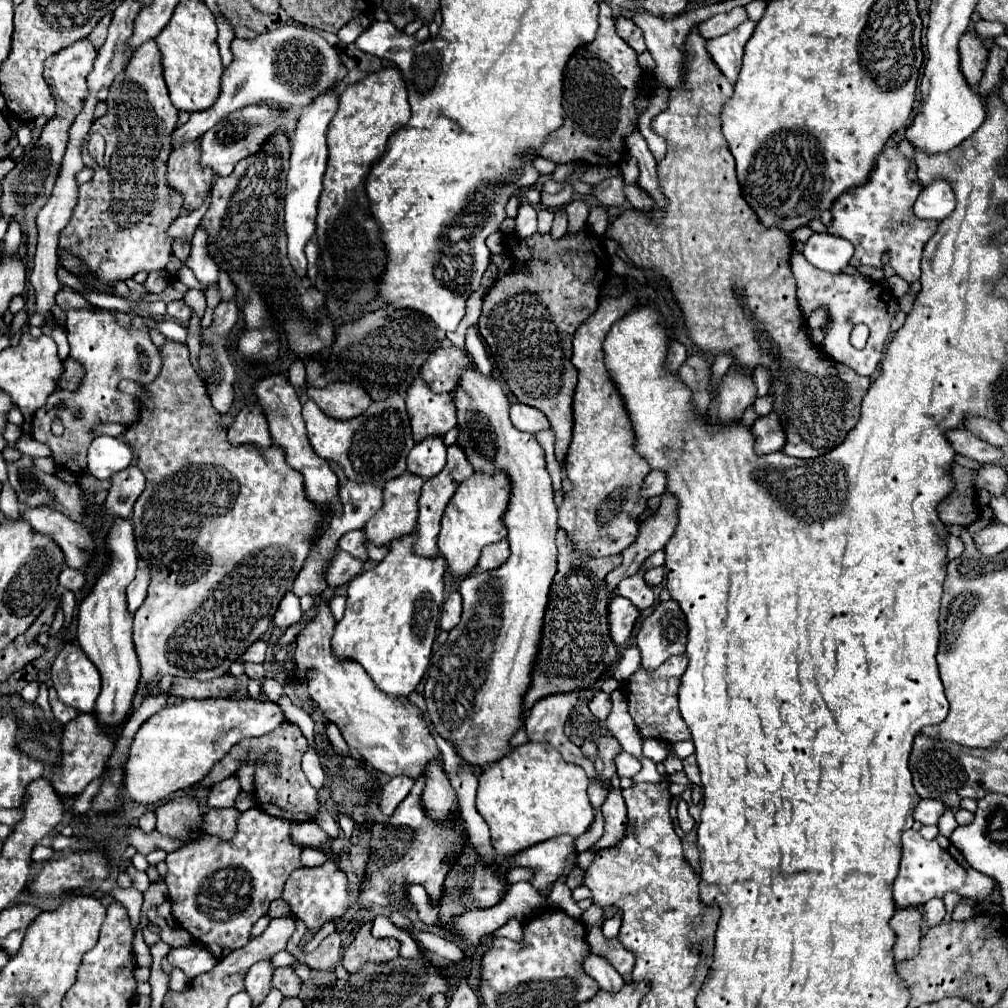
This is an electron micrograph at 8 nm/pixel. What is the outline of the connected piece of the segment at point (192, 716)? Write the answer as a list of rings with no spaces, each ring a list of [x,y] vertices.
[[[202,699],[170,703],[148,721],[144,721],[130,745],[130,757],[124,763],[122,789],[142,805],[158,803],[178,789],[186,789],[202,781],[212,765],[224,757],[234,743],[244,737],[260,737],[288,723],[284,711],[272,701],[254,699]]]

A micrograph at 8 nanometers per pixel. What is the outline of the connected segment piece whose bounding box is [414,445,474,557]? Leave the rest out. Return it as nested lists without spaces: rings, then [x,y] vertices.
[[[450,445],[446,467],[436,477],[432,477],[424,483],[424,495],[420,495],[420,517],[418,517],[418,527],[416,527],[418,537],[416,537],[416,543],[414,543],[414,549],[416,549],[418,555],[422,555],[422,557],[440,555],[438,547],[436,547],[436,539],[438,539],[438,531],[440,531],[440,519],[444,515],[444,509],[446,509],[448,501],[454,497],[454,491],[458,489],[458,485],[462,481],[466,481],[470,475],[474,475],[472,465],[468,463],[468,459],[464,459],[464,453],[460,451],[460,447]]]

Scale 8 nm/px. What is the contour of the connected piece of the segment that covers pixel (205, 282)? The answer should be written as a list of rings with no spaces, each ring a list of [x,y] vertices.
[[[200,227],[194,233],[192,239],[192,251],[190,251],[190,259],[188,259],[188,267],[194,271],[196,279],[202,283],[202,291],[206,291],[210,285],[218,283],[218,275],[220,269],[216,267],[216,263],[212,263],[208,251],[206,251],[206,237],[204,231],[200,231]]]

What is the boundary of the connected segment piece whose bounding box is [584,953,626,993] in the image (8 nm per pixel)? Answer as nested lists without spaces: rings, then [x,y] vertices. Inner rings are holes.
[[[592,953],[584,961],[584,969],[588,969],[588,973],[594,975],[596,983],[604,991],[610,991],[610,993],[618,993],[626,983],[624,977],[618,971],[614,971],[614,967],[610,963],[604,963],[604,959],[600,959],[600,957],[592,955]]]

